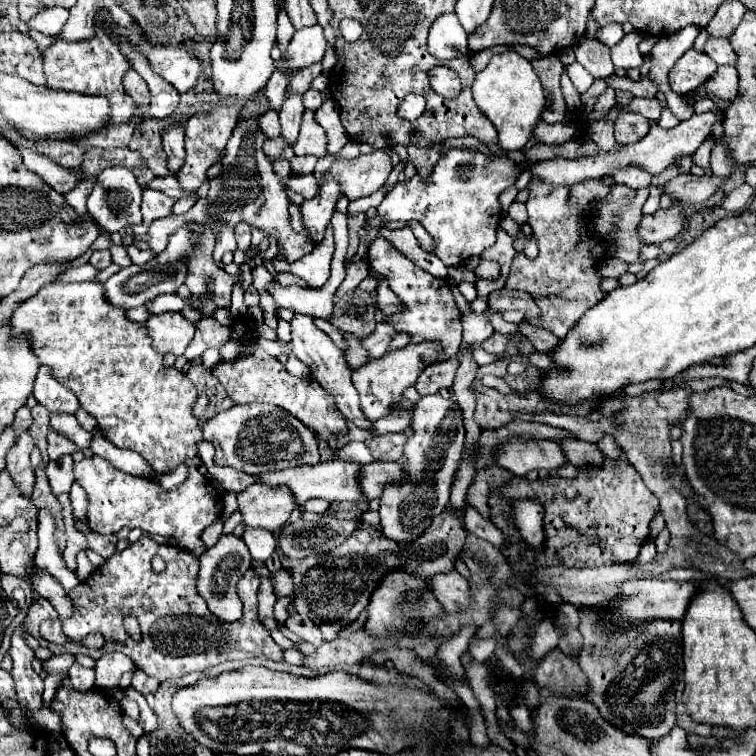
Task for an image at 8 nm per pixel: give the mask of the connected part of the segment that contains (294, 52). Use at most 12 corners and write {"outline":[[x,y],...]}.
{"outline":[[321,25],[295,31],[281,69],[303,69],[323,59]]}

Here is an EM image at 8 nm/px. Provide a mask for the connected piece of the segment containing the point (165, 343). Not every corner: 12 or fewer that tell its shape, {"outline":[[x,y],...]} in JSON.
{"outline":[[183,313],[145,325],[161,355],[183,355],[195,333]]}

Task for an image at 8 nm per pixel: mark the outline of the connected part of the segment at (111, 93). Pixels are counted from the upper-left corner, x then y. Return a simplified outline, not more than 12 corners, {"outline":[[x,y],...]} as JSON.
{"outline":[[99,25],[91,41],[43,51],[47,87],[107,95],[131,123],[121,77],[131,65]]}

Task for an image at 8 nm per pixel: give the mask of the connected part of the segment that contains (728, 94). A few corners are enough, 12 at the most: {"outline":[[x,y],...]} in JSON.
{"outline":[[719,67],[705,83],[709,95],[731,99],[737,95],[735,67]]}

